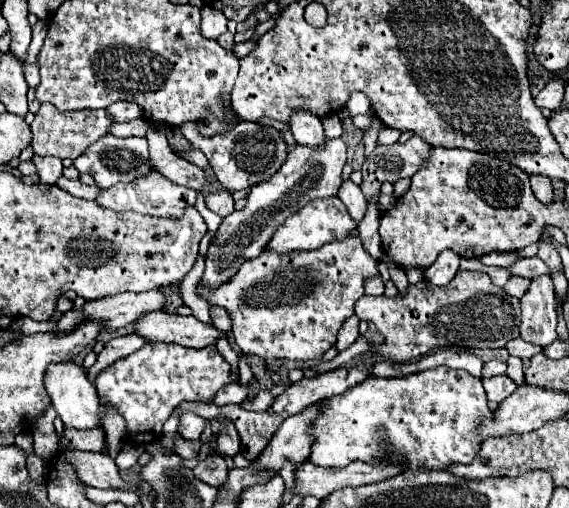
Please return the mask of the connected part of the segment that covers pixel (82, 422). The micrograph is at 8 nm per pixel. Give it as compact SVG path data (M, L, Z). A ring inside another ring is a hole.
M66 362L66 364L54 364L50 366L50 370L46 372L46 392L52 398L52 404L58 412L58 416L62 418L64 426L68 428L76 428L76 430L90 430L96 428L100 424L100 398L96 394L96 388L88 382L84 368L76 366L74 362Z

